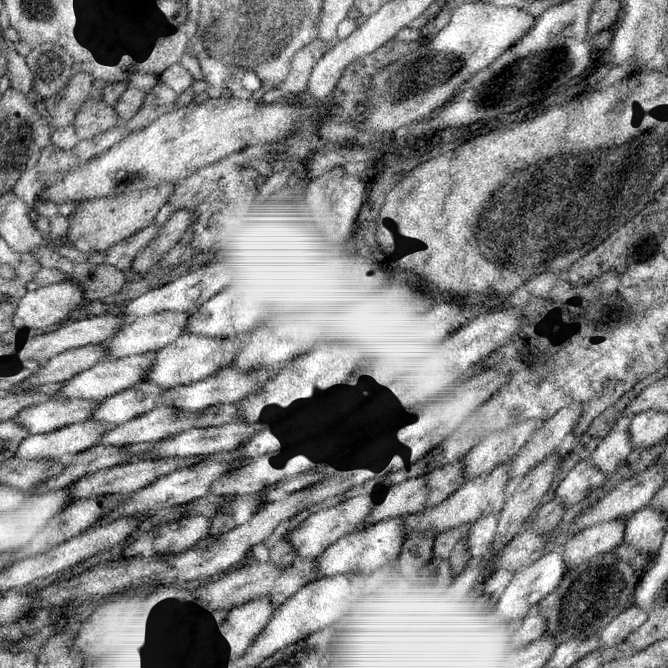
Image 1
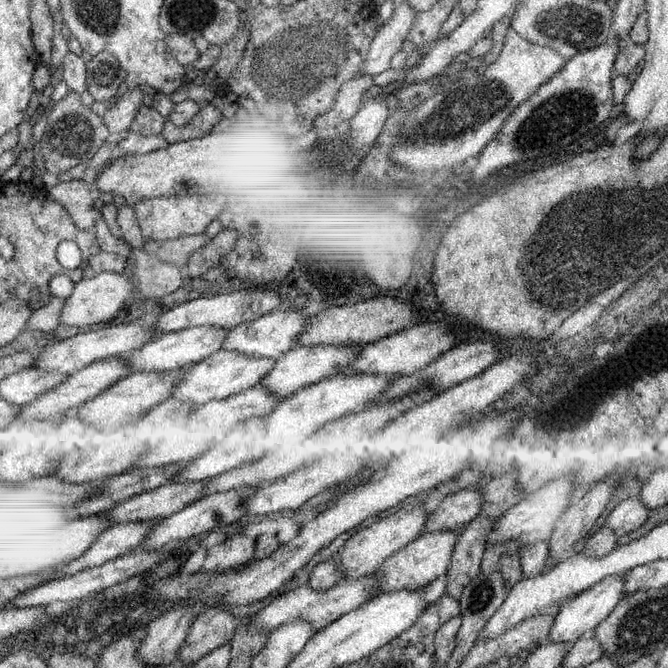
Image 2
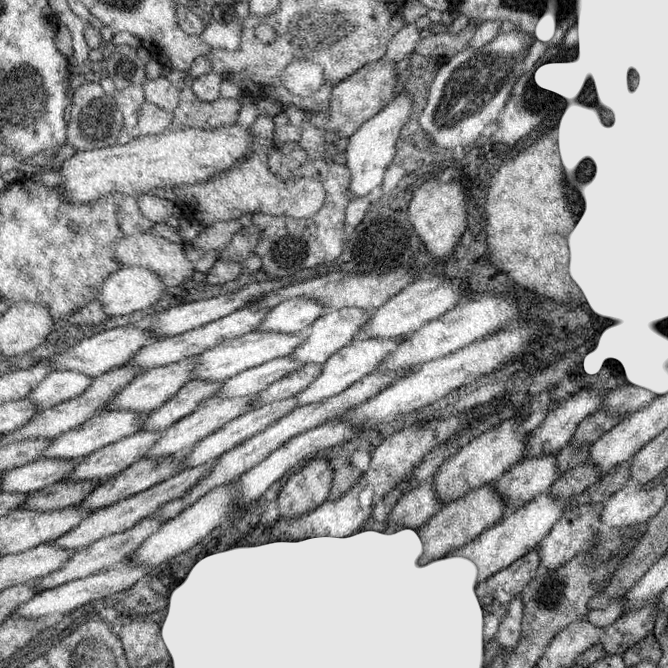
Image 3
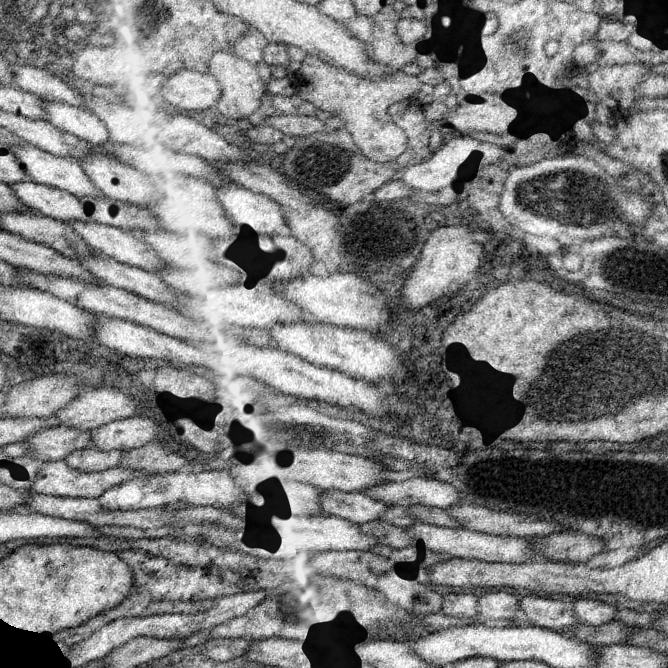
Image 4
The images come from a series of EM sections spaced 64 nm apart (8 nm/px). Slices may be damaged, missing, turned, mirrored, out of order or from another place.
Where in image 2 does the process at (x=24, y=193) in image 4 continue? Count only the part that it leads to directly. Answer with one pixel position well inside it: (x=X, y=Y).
(x=95, y=466)

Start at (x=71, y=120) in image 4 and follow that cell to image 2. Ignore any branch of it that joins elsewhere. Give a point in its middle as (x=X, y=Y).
(x=25, y=386)

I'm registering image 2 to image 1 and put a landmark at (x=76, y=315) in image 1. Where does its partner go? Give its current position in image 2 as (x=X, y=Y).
(x=129, y=312)

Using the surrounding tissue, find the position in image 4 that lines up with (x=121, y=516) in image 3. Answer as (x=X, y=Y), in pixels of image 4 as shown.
(x=37, y=261)

